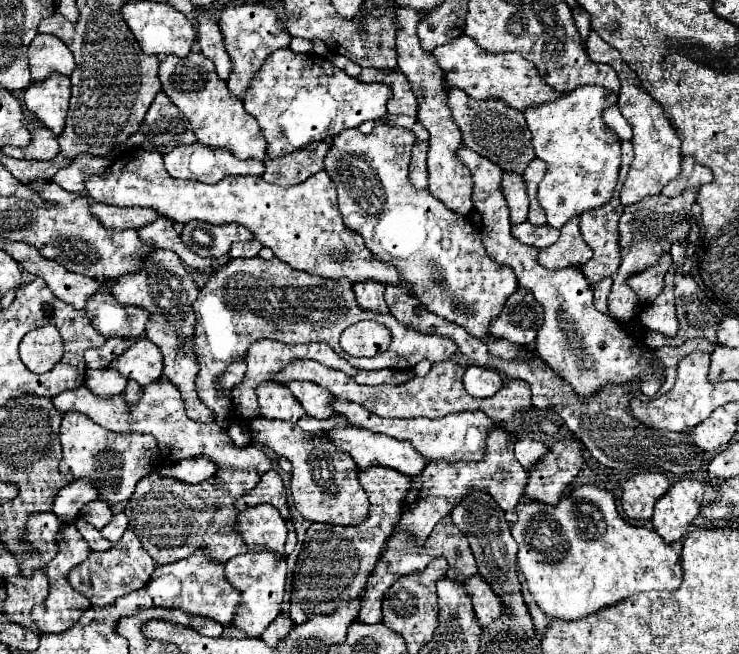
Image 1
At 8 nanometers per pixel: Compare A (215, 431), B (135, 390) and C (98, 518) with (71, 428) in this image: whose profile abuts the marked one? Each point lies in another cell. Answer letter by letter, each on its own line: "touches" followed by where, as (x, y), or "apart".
A: touches (119, 431)
B: apart
C: touches (105, 501)

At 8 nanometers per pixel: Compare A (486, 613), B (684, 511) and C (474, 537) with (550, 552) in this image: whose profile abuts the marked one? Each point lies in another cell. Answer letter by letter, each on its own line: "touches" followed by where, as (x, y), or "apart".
A: apart
B: touches (661, 537)
C: touches (517, 549)

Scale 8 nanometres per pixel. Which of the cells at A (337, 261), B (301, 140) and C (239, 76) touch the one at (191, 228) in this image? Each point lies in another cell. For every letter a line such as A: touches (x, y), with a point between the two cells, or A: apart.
A: touches (223, 223)
B: apart
C: apart

